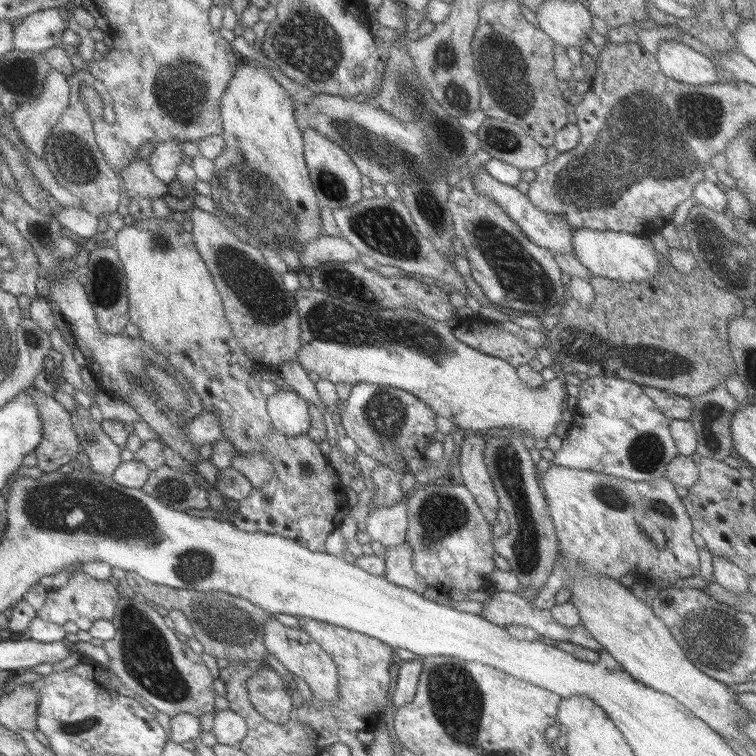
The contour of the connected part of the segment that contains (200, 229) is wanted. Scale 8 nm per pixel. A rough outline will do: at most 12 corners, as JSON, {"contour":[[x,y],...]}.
{"contour":[[195,207],[189,234],[235,342],[267,369],[297,361],[281,274],[298,254],[239,242]]}

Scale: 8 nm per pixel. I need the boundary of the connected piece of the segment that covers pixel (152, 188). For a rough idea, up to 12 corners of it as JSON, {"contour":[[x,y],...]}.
{"contour":[[136,155],[118,174],[131,197],[161,198],[167,184]]}

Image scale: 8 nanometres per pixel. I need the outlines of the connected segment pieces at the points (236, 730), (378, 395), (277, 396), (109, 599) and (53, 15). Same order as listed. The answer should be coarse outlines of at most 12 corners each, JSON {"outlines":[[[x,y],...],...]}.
{"outlines":[[[215,709],[210,734],[234,746],[246,734],[243,718]],[[351,386],[343,434],[399,474],[424,460],[434,412],[387,386]],[[293,392],[266,397],[272,430],[286,437],[305,435],[308,404]],[[72,573],[47,590],[36,618],[87,632],[109,620],[119,600],[113,585]],[[61,8],[28,14],[12,25],[12,49],[42,53],[61,46]]]}

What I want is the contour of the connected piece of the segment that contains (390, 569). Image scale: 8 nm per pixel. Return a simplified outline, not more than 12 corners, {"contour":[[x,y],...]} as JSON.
{"contour":[[404,540],[383,548],[382,578],[419,595],[426,590],[413,570]]}

